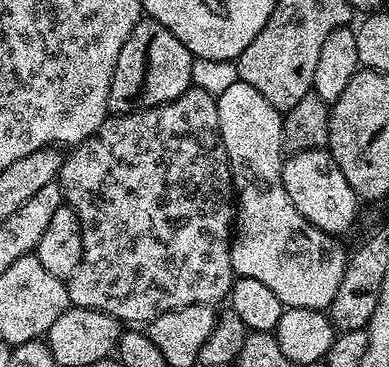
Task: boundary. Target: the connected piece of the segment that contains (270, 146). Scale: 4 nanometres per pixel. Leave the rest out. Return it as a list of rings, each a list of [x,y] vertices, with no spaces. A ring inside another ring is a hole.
[[[237,80],[232,86],[216,96],[218,101],[218,121],[220,122],[220,138],[224,142],[224,150],[230,163],[230,182],[234,186],[236,197],[236,215],[232,225],[230,241],[230,257],[235,277],[256,278],[256,282],[264,282],[276,298],[286,308],[329,309],[332,298],[336,298],[336,290],[340,286],[340,278],[344,278],[344,270],[348,263],[347,249],[314,248],[316,230],[292,206],[288,194],[282,185],[282,162],[284,145],[282,143],[282,117],[260,90],[248,86],[248,82]]]

